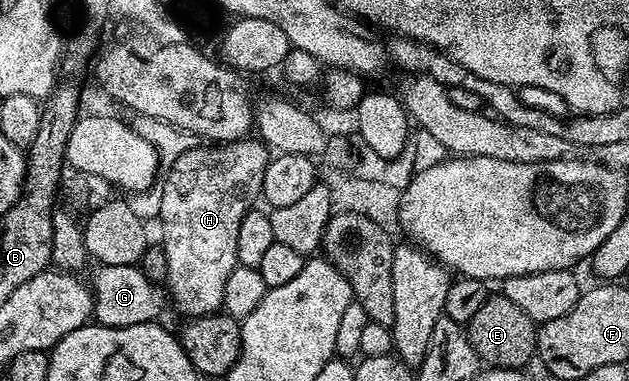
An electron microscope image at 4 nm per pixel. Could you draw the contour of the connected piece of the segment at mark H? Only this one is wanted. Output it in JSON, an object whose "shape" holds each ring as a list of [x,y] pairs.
{"shape":[[[253,136],[237,139],[224,144],[205,144],[188,150],[168,167],[169,175],[160,183],[161,192],[161,239],[159,245],[166,254],[167,294],[177,305],[177,310],[186,319],[201,318],[205,314],[215,314],[222,309],[223,288],[227,276],[236,268],[237,253],[235,243],[239,237],[239,223],[255,203],[261,198],[263,172],[267,168],[271,151],[264,142]]]}

